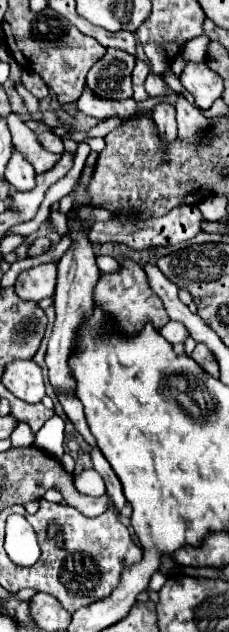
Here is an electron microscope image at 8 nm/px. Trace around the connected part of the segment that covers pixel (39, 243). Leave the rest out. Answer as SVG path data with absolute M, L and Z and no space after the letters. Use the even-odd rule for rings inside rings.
M36 238L36 240L30 244L30 248L28 248L28 256L40 256L40 254L44 254L48 248L50 248L50 240L48 240L48 238Z

